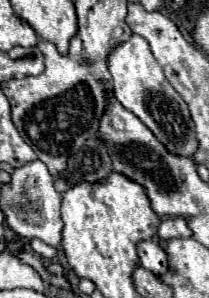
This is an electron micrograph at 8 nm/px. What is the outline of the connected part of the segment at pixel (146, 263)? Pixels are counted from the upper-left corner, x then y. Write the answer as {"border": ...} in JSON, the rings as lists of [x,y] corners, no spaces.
{"border":[[[140,242],[138,244],[138,256],[140,264],[154,272],[154,274],[166,274],[168,272],[168,256],[156,242]]]}

